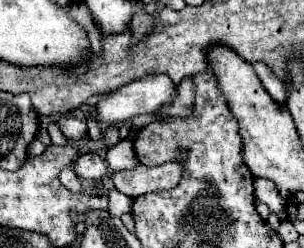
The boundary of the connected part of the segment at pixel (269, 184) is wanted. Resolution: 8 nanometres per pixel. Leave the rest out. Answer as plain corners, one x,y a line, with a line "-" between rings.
255,179
255,197
259,201
267,203
269,209
275,211
281,221
287,219
287,215
285,215
285,201
277,193
277,187
275,187
273,181
269,181
269,179

